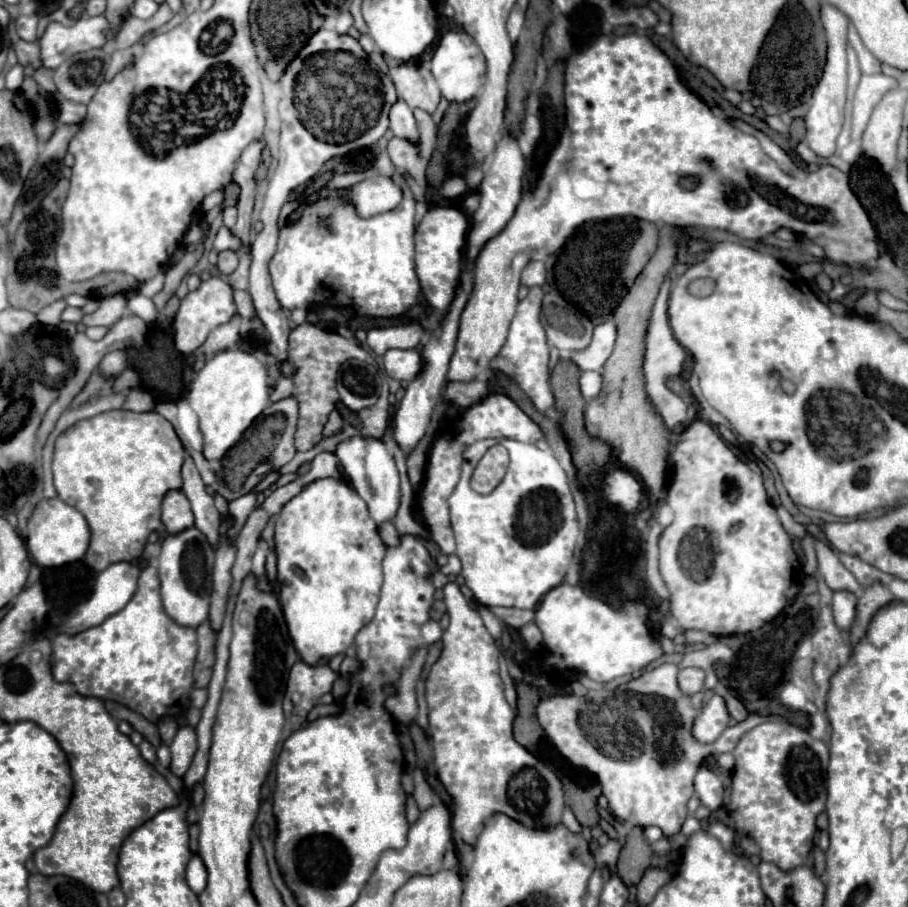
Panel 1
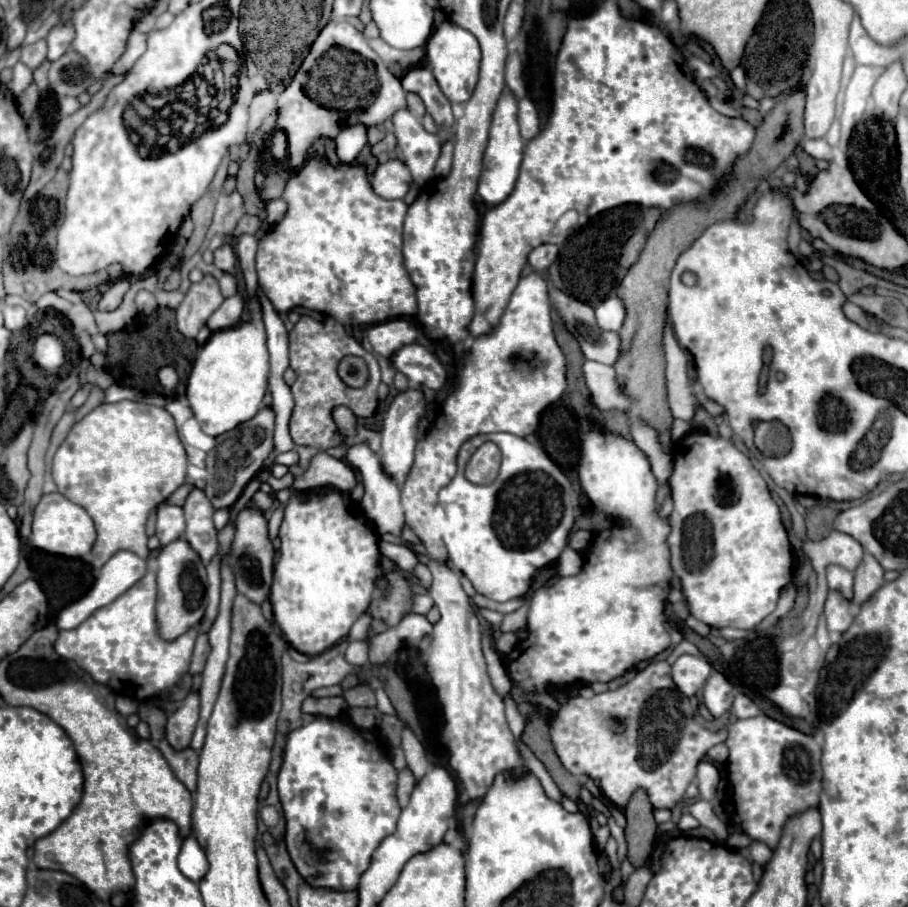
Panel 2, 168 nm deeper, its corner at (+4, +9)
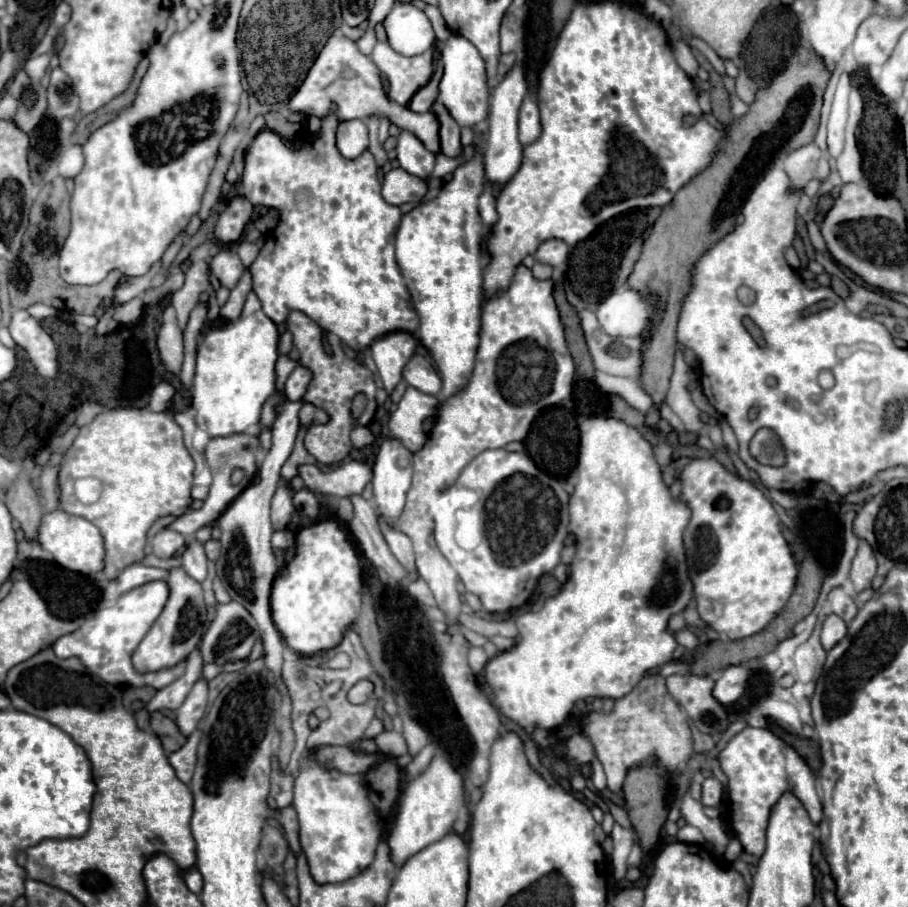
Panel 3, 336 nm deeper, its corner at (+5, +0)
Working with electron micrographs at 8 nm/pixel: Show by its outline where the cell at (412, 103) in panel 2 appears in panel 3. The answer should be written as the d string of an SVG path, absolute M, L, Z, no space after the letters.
M437 62L435 72L433 72L429 84L423 86L423 88L411 98L411 102L409 102L409 108L411 108L413 112L427 112L427 110L435 104L437 94L439 94L439 80L441 80L441 76L443 76L443 64Z

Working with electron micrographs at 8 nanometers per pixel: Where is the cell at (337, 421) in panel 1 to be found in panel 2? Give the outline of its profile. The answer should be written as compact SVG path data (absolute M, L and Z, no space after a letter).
M336 407L332 411L334 423L338 427L338 433L344 437L354 437L356 435L356 417L348 407Z

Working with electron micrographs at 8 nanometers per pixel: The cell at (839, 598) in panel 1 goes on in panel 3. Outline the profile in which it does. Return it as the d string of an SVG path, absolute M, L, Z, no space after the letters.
M829 614L827 620L823 622L823 630L821 630L821 644L825 650L831 650L841 638L845 638L847 634L847 624L835 616L835 614Z

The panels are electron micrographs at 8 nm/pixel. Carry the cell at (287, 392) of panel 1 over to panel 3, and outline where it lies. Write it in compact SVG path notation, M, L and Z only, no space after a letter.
M297 364L295 366L295 370L289 374L289 378L287 378L287 382L285 382L285 392L287 392L287 396L289 396L289 400L301 400L303 398L303 394L307 392L307 386L309 386L309 382L311 382L311 370L309 368L305 368L305 366L301 366L301 364Z

